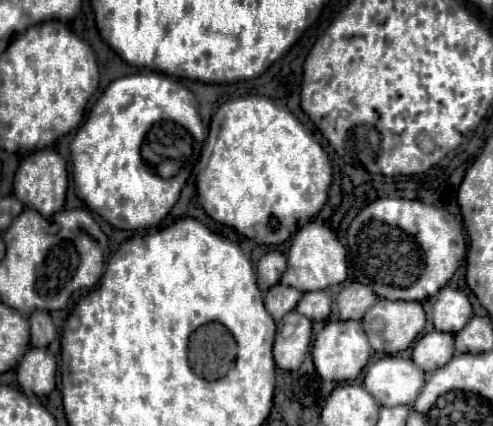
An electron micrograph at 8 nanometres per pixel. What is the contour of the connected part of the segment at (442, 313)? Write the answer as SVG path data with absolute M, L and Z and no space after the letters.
M444 287L436 297L432 317L434 317L436 331L458 333L472 317L470 299L460 289Z

